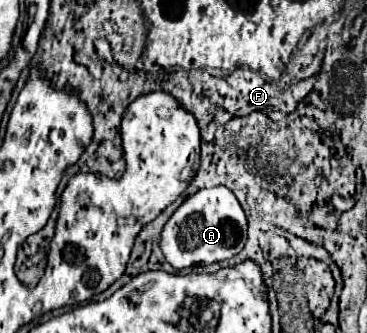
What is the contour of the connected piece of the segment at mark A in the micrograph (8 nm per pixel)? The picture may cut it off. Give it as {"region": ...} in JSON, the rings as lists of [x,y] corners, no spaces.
{"region":[[[226,186],[202,188],[182,202],[170,216],[160,234],[160,248],[164,258],[176,268],[190,268],[196,264],[214,264],[236,256],[246,244],[248,220],[238,198]]]}

